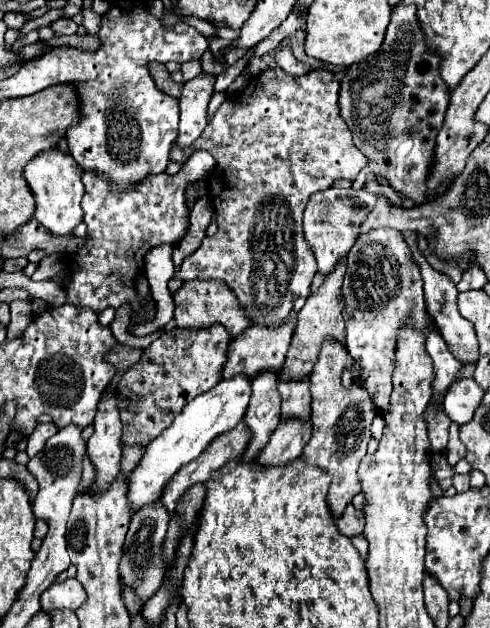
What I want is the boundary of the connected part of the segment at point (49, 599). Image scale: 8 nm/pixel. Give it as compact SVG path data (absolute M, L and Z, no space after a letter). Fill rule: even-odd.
M67 578L61 584L51 584L43 594L41 594L41 608L45 612L51 610L77 610L85 602L87 594L81 588L81 584L75 578Z

